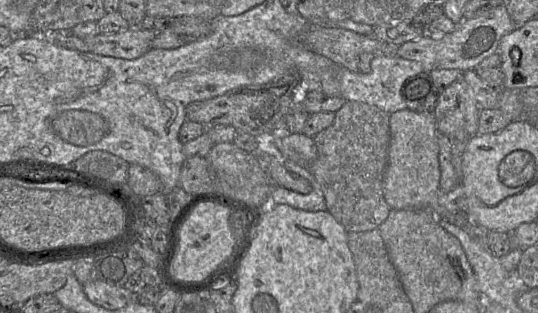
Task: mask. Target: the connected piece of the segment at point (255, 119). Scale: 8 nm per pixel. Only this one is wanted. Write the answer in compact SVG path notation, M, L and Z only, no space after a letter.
M286 74L268 85L239 87L211 99L192 102L185 109L186 120L198 122L206 128L231 125L237 132L246 132L264 141L276 129L282 130L283 136L288 136L293 133L288 130L286 115L293 105L293 88L299 81L298 74Z

